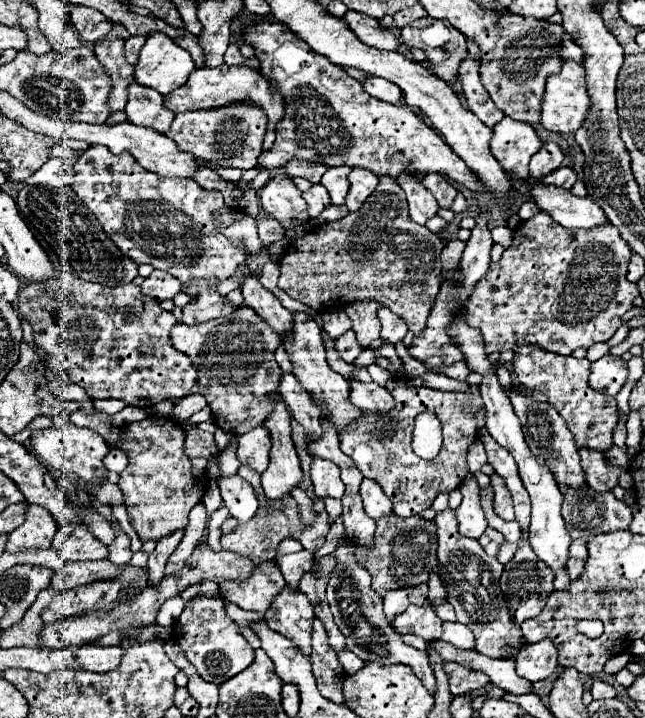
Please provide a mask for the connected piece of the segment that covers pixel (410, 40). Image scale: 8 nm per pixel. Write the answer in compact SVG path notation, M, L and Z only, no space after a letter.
M423 17L423 19L417 19L415 23L403 27L401 29L401 39L407 47L423 49L423 53L427 55L427 63L429 63L431 71L439 79L443 79L445 83L453 83L453 81L459 79L459 65L467 57L467 39L453 25L449 25L447 21L441 21L441 19Z

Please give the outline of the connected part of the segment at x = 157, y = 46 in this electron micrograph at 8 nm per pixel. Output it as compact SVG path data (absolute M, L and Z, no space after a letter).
M155 31L147 35L147 43L141 47L139 63L135 65L135 81L157 89L161 95L181 87L195 63L183 47L179 47L167 35Z

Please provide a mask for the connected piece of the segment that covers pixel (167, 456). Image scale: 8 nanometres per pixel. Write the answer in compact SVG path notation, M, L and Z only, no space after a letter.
M147 417L143 421L135 421L123 427L123 437L119 441L119 449L123 449L129 455L129 465L121 473L119 489L125 495L125 505L129 513L129 521L133 521L133 527L137 535L145 539L161 539L163 535L169 535L171 531L187 525L187 515L195 507L195 503L203 497L203 481L205 471L193 469L187 455L183 455L183 439L185 431L179 423L167 419L167 417Z

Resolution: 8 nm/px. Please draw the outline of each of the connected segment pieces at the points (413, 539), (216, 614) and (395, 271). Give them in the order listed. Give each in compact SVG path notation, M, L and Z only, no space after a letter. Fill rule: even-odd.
M385 515L379 517L375 529L375 539L371 547L357 545L355 559L361 567L365 567L373 577L373 589L377 595L385 595L391 589L405 589L427 583L429 573L437 567L437 539L435 539L435 523L427 521L419 515L415 517L397 517Z
M195 597L191 603L187 603L187 607L175 623L175 641L183 649L185 657L205 681L215 685L225 683L227 679L241 673L245 667L253 663L253 647L239 633L237 625L225 615L223 605L225 601L221 597Z
M387 177L387 185L379 185L377 191L383 195L385 193L397 195L397 203L365 203L357 213L349 213L339 221L319 225L311 229L303 239L291 241L279 263L281 265L279 287L289 297L305 303L307 307L317 309L317 313L321 313L323 307L347 305L359 299L379 301L387 305L393 313L403 317L409 331L421 335L439 293L439 283L441 283L439 255L445 243L441 241L439 235L431 233L425 225L417 225L411 221L403 189L391 177Z

